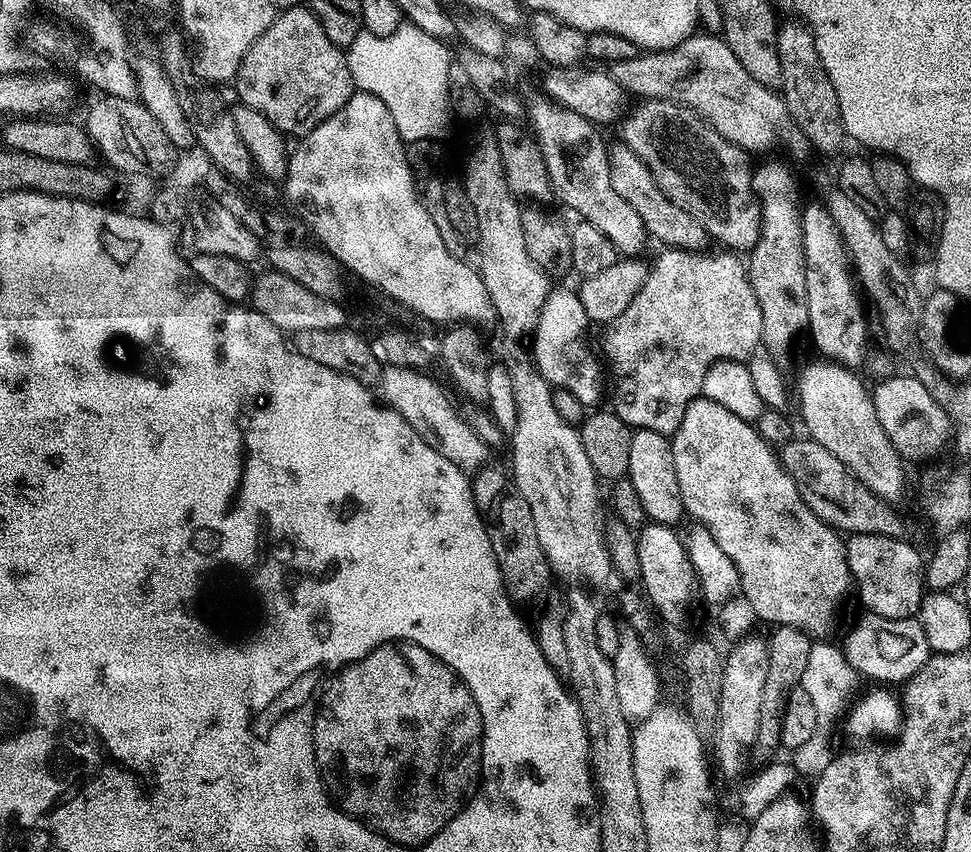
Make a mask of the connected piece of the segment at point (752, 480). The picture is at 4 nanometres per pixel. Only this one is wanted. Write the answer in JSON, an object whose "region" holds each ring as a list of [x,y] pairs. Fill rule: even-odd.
{"region":[[[697,398],[688,403],[686,414],[675,432],[671,433],[670,439],[674,454],[674,474],[678,474],[678,490],[684,503],[684,511],[689,517],[693,516],[697,520],[695,523],[699,527],[709,532],[711,541],[722,548],[722,553],[726,554],[737,568],[740,592],[746,599],[750,600],[755,619],[760,622],[761,620],[773,620],[771,623],[776,626],[798,628],[813,638],[827,637],[824,635],[831,630],[832,623],[836,620],[836,611],[839,610],[844,595],[847,594],[848,588],[850,592],[854,584],[852,573],[848,570],[848,559],[844,549],[845,541],[837,529],[831,528],[829,524],[823,524],[810,510],[810,506],[806,506],[802,494],[798,494],[796,483],[790,478],[790,474],[785,468],[780,465],[773,445],[766,443],[749,421],[738,418],[738,414],[730,414],[730,410],[726,410],[726,406],[718,406],[718,402],[710,402],[703,398]]]}

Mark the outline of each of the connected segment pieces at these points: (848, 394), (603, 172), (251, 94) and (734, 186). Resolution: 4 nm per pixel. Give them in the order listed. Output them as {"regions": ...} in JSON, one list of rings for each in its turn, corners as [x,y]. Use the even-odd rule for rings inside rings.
{"regions":[[[[819,362],[808,368],[808,377],[800,388],[800,416],[808,427],[807,435],[818,441],[838,462],[847,466],[854,475],[862,481],[878,498],[887,502],[896,502],[904,496],[904,467],[905,461],[897,454],[895,446],[890,442],[886,430],[882,430],[882,422],[878,422],[878,414],[874,414],[872,393],[862,381],[856,377],[857,373],[851,368],[841,368],[831,362]]],[[[607,147],[590,152],[560,152],[560,160],[548,171],[555,199],[560,199],[568,208],[580,215],[583,223],[594,226],[614,242],[617,253],[624,258],[636,258],[644,248],[646,233],[642,218],[618,194],[612,185],[613,165],[608,164],[610,156]]],[[[308,7],[288,9],[246,49],[234,77],[239,103],[258,110],[281,134],[302,138],[330,114],[342,110],[357,91],[358,84],[344,56],[345,49],[326,38],[322,22]]],[[[645,99],[632,112],[632,117],[628,121],[625,119],[624,140],[628,143],[628,148],[635,159],[640,160],[654,174],[654,182],[697,225],[700,223],[710,235],[716,240],[721,240],[725,244],[725,249],[745,248],[751,250],[755,247],[760,238],[760,212],[761,206],[757,199],[755,189],[752,188],[754,172],[748,165],[749,153],[740,148],[735,148],[726,138],[721,136],[699,119],[695,112],[688,108],[683,108],[681,104],[672,104],[669,100]]]]}

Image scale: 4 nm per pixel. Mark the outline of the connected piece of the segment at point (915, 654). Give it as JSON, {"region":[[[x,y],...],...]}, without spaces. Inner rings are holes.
{"region":[[[864,614],[853,628],[848,641],[842,644],[842,651],[850,665],[861,677],[869,676],[872,680],[881,680],[881,685],[903,685],[925,662],[928,661],[930,649],[926,642],[926,630],[922,630],[919,619],[898,618],[887,620],[881,616]]]}

